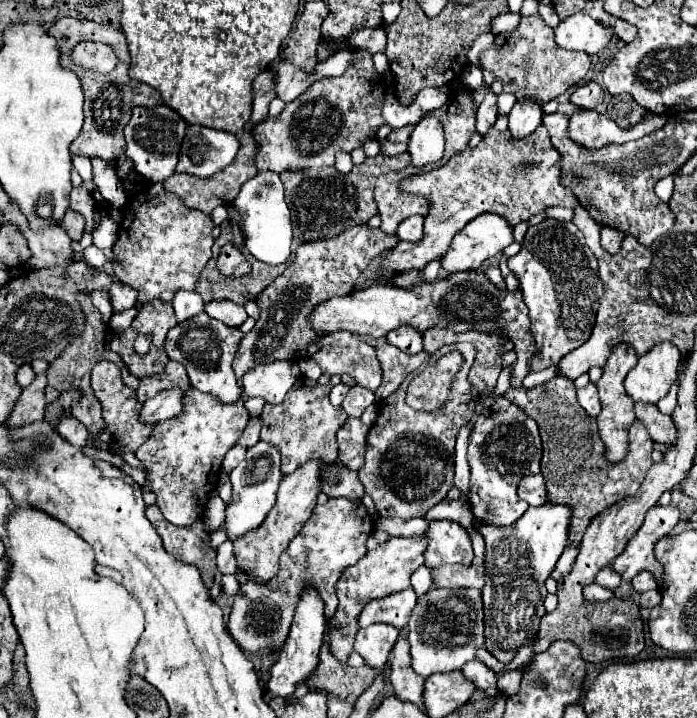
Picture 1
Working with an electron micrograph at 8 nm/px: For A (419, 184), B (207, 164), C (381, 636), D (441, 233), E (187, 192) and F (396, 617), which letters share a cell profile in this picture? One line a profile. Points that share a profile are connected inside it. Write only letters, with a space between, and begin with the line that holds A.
A D
B
C
E
F

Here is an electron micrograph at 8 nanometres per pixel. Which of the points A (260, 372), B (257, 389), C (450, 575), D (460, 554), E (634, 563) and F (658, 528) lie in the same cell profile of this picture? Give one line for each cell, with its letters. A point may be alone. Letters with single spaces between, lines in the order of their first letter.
A B
C
D
E F

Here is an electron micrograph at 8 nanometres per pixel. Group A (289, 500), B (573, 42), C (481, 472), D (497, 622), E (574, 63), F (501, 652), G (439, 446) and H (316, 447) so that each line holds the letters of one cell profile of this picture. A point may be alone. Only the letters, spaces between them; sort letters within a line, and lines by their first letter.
A
B
C
D F
E
G
H

